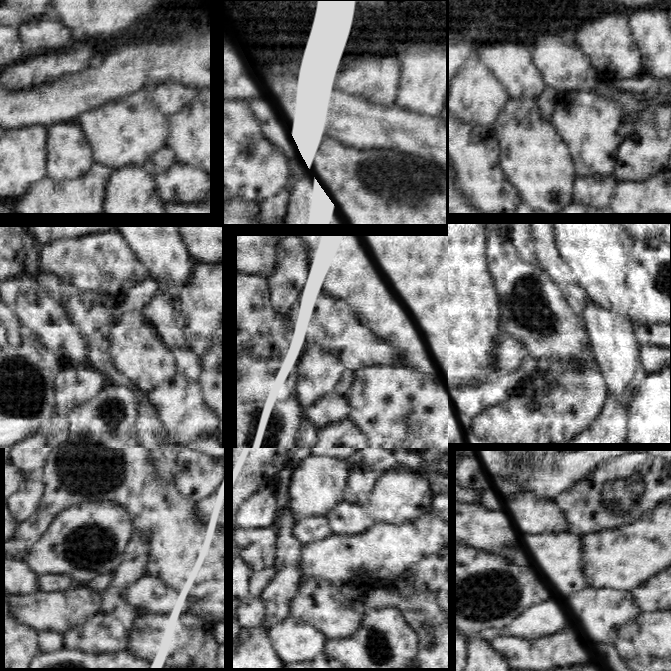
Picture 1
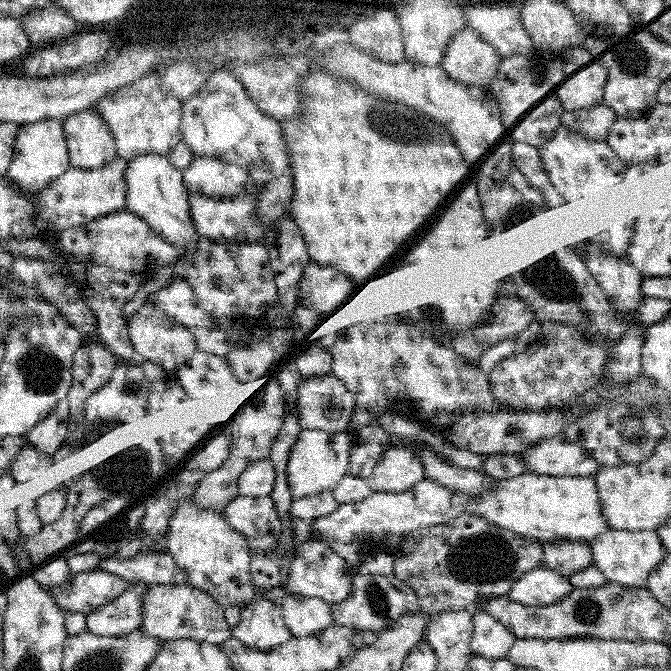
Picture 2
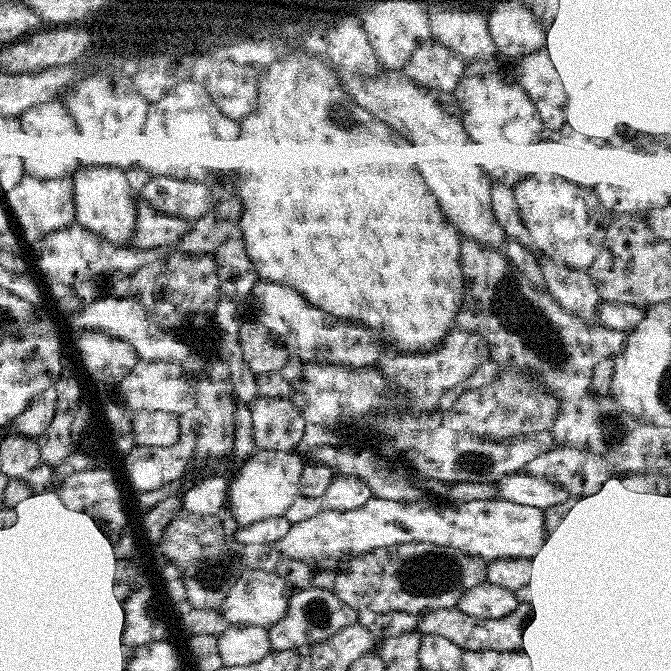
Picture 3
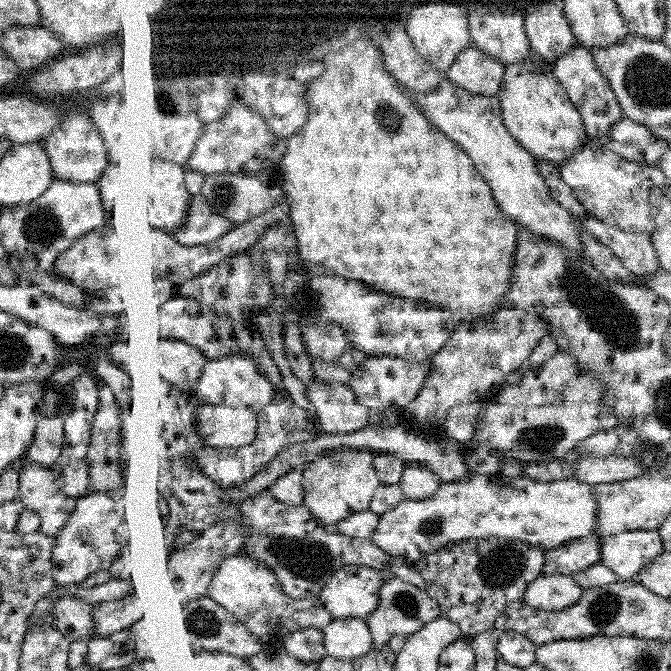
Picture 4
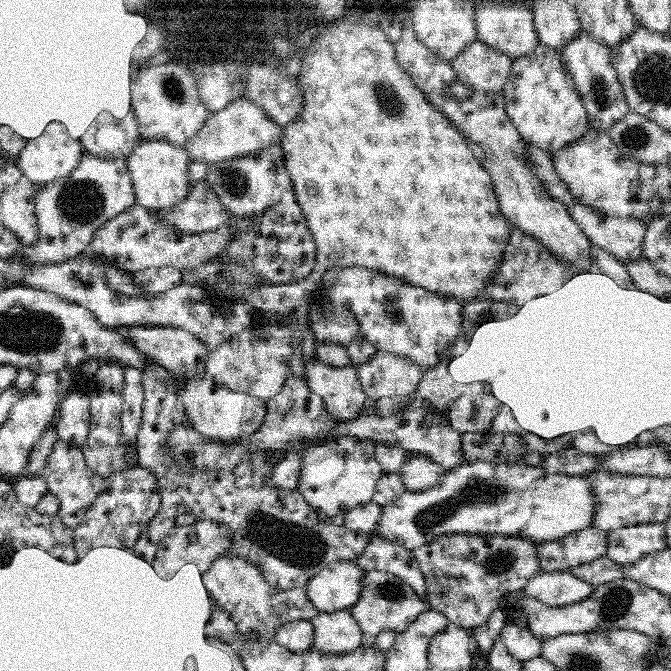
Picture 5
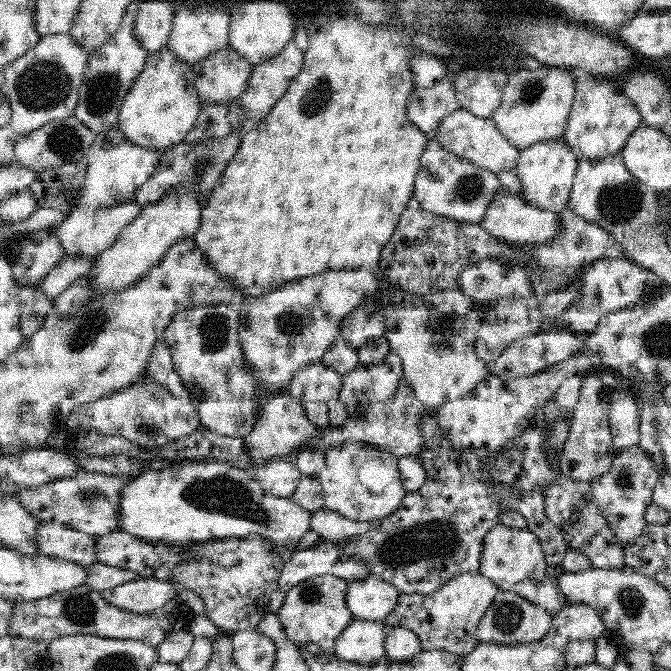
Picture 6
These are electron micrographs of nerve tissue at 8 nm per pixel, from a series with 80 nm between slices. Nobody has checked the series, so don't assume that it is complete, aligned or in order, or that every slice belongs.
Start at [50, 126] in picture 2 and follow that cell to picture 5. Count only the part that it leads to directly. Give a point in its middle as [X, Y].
[54, 150]

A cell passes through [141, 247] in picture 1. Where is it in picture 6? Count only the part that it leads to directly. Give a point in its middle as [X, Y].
[546, 169]

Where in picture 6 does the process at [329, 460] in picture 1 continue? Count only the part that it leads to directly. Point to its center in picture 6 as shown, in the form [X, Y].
[359, 482]

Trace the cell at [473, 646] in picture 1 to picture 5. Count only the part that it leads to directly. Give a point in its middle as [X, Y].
[525, 645]

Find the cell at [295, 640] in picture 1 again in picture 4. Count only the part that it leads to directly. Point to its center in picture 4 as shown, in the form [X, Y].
[352, 638]

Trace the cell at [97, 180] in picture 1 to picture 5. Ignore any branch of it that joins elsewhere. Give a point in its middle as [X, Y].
[69, 210]

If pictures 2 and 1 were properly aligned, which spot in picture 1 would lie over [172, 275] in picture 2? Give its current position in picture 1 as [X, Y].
[151, 296]

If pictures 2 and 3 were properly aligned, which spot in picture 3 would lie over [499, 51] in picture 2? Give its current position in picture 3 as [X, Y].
[469, 56]

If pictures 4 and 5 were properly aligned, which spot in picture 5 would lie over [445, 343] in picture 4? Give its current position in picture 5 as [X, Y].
[452, 332]

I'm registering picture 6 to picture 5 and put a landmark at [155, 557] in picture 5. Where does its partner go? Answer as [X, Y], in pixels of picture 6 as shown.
[543, 561]

